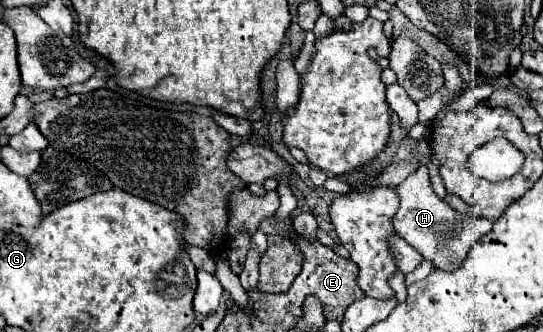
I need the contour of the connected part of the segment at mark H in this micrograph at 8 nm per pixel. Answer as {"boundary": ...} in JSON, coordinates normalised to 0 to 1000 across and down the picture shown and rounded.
{"boundary":[[[775,494],[764,521],[757,521],[735,563],[731,563],[738,617],[727,642],[727,696],[742,714],[761,750],[768,750],[783,780],[797,792],[801,810],[831,816],[845,810],[853,774],[864,762],[867,738],[882,726],[893,702],[904,696],[908,666],[878,660],[878,654],[853,654],[831,617],[812,605],[794,563],[790,515],[783,494]]]}

